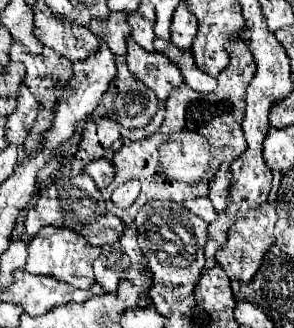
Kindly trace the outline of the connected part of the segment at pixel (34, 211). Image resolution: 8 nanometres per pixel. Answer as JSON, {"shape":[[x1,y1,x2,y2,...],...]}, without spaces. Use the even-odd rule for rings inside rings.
{"shape":[[86,172,72,176,72,178,58,180,50,188,42,190,38,202,26,214,24,226,26,226,28,236,36,236,38,230,48,224,56,226,56,228,70,228,70,230,82,234,88,242,92,242,92,246,116,244,120,234,124,232,124,222,120,222,118,216,114,216,106,210,100,190,96,188,94,180]]}

